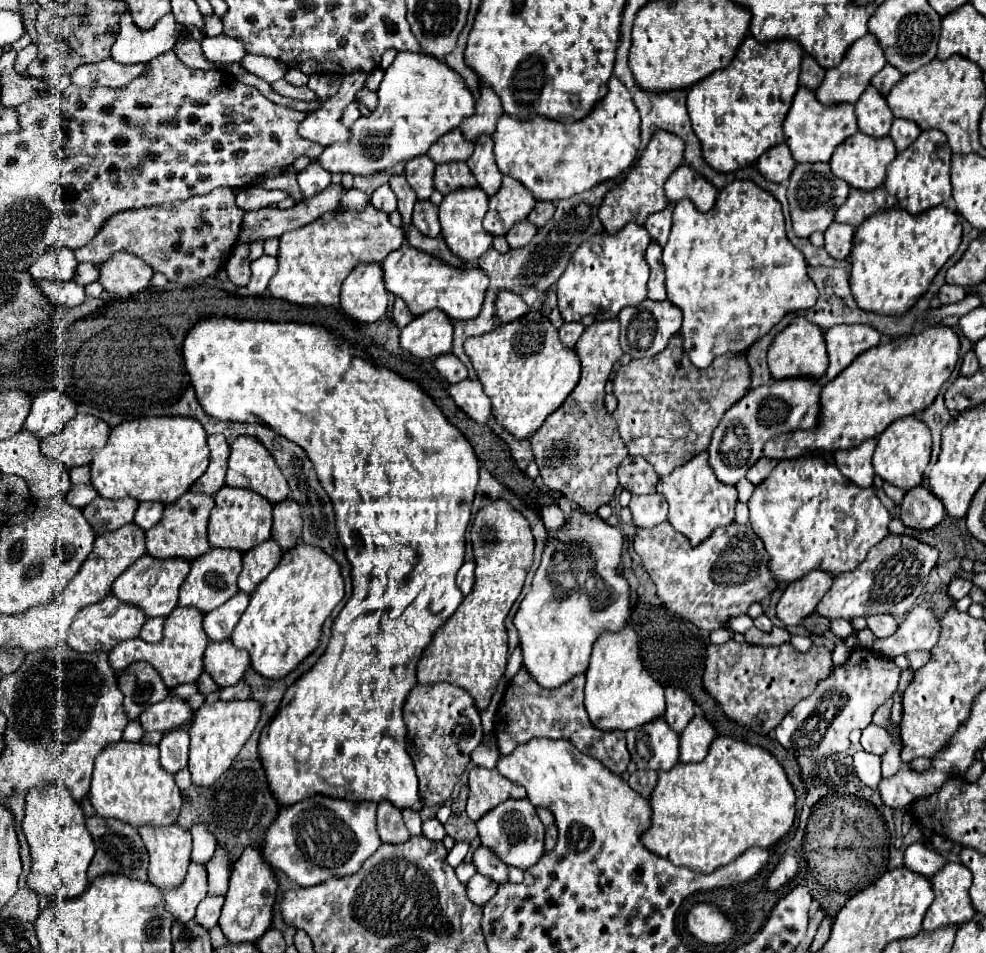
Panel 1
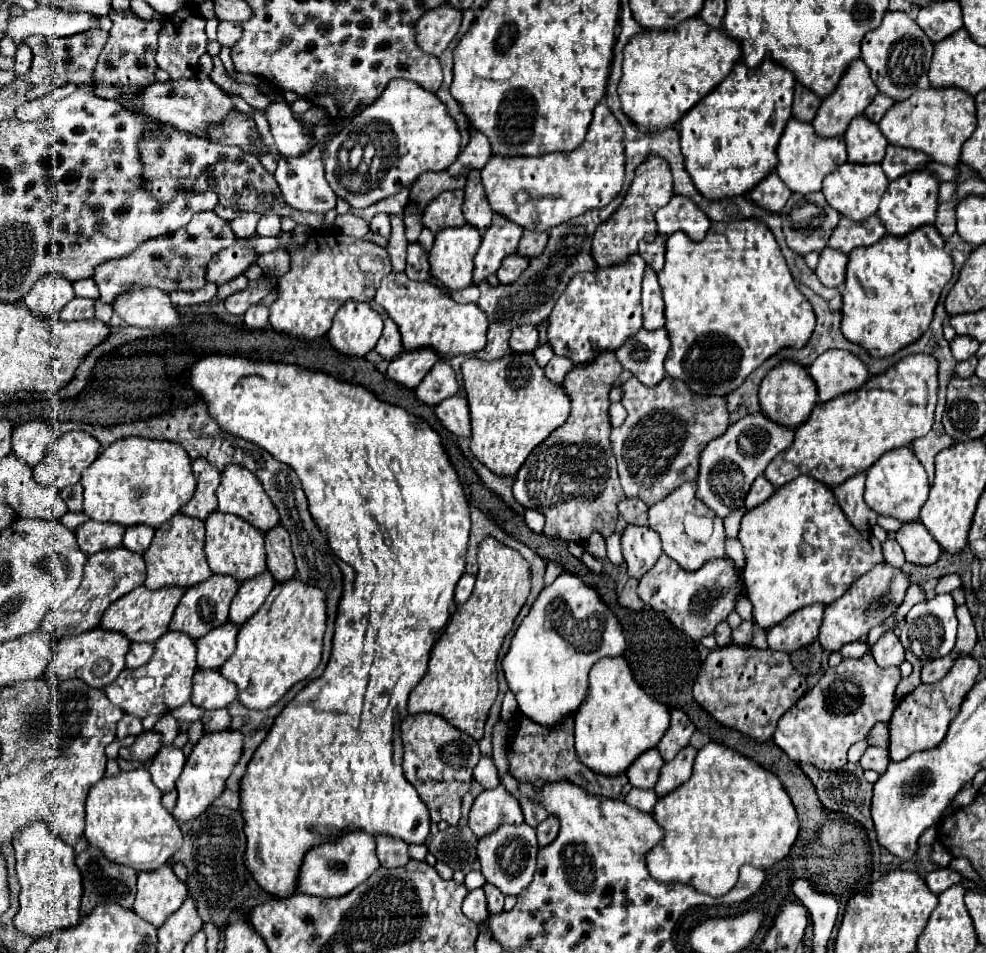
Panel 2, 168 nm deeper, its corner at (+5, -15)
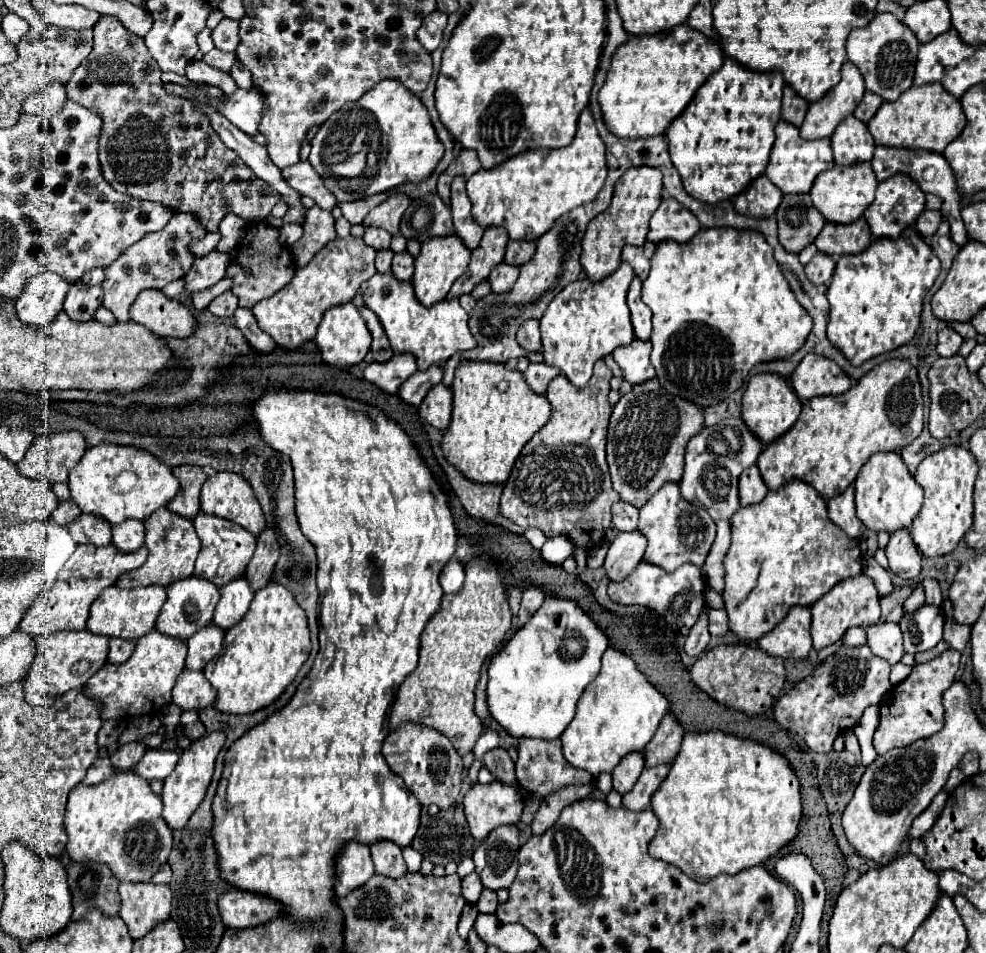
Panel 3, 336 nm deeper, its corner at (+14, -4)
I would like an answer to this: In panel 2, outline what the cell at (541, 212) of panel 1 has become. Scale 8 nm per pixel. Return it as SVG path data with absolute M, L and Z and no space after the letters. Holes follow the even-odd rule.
M523 230L517 254L525 256L525 258L537 258L543 254L545 246L547 246L547 232L527 232Z

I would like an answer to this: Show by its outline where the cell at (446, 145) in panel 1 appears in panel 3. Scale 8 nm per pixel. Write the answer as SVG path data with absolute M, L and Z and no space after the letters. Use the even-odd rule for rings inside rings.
M396 193L394 197L386 199L382 205L378 205L376 209L372 209L362 225L374 225L374 227L382 227L388 233L396 235L400 229L400 219L402 213L408 209L410 205L410 197L406 193Z

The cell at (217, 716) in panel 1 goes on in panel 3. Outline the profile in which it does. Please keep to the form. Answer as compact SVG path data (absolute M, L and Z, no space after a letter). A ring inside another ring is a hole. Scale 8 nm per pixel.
M212 731L206 733L204 737L200 737L198 741L192 741L188 749L184 749L184 753L180 755L178 765L174 767L174 771L170 773L170 777L164 779L164 791L162 791L162 801L164 801L164 811L162 817L166 819L166 823L172 829L180 829L188 823L190 815L198 809L198 805L202 803L206 789L212 781L212 773L214 773L214 761L220 753L220 749L226 743L226 735L222 731Z

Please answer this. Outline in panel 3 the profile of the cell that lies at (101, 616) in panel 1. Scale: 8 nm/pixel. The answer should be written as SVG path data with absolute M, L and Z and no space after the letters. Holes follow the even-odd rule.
M82 629L82 631L58 631L44 639L36 639L36 643L38 653L24 679L24 697L30 705L50 707L58 695L64 695L66 691L76 687L84 687L86 681L104 667L110 637L88 633L88 629ZM80 661L86 661L88 669L78 673L76 665Z

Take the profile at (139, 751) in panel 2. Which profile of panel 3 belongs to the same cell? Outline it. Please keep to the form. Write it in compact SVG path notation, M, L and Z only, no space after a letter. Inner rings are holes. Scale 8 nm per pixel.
M132 741L132 743L120 745L118 751L112 753L112 765L116 767L116 771L132 769L142 759L144 751L146 751L146 745L142 741Z

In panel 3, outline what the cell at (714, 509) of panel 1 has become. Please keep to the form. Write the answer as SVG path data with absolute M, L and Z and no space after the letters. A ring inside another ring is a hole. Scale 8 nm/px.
M670 483L650 497L650 501L640 509L638 529L648 537L644 559L666 571L674 571L686 561L702 567L716 539L716 525L710 515L702 507L690 505L684 497L680 497L678 483Z

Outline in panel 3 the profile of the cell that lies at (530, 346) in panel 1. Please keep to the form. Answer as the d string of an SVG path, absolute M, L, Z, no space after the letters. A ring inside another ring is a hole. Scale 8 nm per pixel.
M462 361L456 367L452 423L442 439L448 461L468 479L478 483L506 483L512 465L532 435L552 417L550 401L526 385L526 379L512 365Z

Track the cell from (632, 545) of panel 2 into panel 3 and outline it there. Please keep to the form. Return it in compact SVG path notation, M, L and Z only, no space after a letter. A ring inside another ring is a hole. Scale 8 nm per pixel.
M638 531L618 533L606 555L604 563L606 575L614 581L624 579L642 561L644 551L646 551L646 537L642 537L642 533Z

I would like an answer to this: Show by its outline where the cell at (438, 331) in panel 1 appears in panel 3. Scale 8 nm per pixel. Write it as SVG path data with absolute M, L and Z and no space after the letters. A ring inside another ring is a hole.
M402 353L402 355L394 355L390 361L386 363L370 363L364 369L364 379L374 383L376 387L388 391L388 393L396 393L398 387L418 369L414 357L410 357L410 353Z

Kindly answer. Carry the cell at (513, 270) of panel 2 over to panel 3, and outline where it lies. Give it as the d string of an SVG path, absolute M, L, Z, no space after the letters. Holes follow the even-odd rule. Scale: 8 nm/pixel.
M502 261L502 265L496 265L488 277L490 285L492 285L492 291L496 293L504 293L508 291L514 281L518 279L518 269L514 269L514 265L506 265L506 261Z

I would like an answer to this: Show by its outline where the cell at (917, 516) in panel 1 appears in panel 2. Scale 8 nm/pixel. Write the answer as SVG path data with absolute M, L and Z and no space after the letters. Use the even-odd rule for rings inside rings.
M921 522L903 524L897 530L897 538L895 540L903 548L905 560L911 562L911 564L931 566L941 556L941 548L939 548L937 540L927 532L927 528L923 528Z

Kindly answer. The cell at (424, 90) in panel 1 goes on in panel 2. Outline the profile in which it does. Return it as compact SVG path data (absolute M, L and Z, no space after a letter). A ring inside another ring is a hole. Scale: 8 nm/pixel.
M391 80L383 96L379 96L375 104L355 114L353 120L339 132L339 136L323 144L323 166L329 186L341 200L347 200L351 208L367 208L383 198L397 194L403 188L409 188L423 172L447 170L459 154L459 142L461 136L459 130L455 128L455 122L451 122L445 104L441 104L441 100L433 92L419 88L419 84L411 80ZM367 144L375 148L373 150L375 154L353 154L355 146L365 148Z

